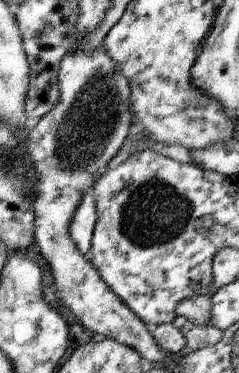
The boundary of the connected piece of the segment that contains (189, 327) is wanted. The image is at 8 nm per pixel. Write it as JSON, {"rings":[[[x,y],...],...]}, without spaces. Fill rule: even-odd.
{"rings":[[[177,316],[173,324],[186,337],[186,345],[183,350],[186,354],[206,346],[216,345],[223,336],[223,331],[215,326],[200,327],[200,325],[186,319],[184,316]]]}

